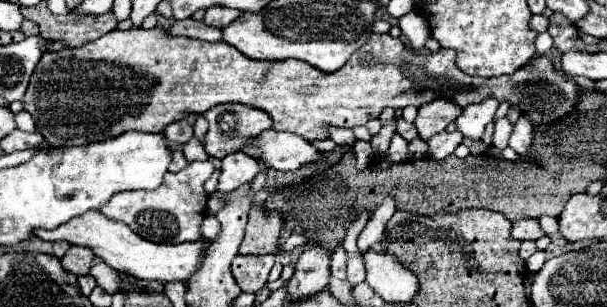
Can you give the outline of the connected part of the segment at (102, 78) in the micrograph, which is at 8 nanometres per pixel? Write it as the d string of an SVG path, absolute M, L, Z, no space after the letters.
M161 27L153 29L129 29L113 31L81 47L65 47L61 51L47 51L41 55L27 93L23 97L23 109L33 115L37 131L53 147L71 147L87 145L91 141L105 141L117 137L123 131L163 131L169 123L183 119L189 113L205 113L207 109L221 103L243 103L255 109L265 111L273 119L275 131L293 131L309 141L327 139L329 127L347 127L365 125L369 119L377 119L385 107L403 109L407 105L421 107L425 101L435 101L439 97L451 99L459 107L471 103L481 103L487 97L497 99L499 103L507 101L511 109L517 109L523 115L531 117L535 129L551 127L561 117L569 115L575 109L581 87L567 77L563 71L557 71L551 61L541 55L525 63L513 75L499 77L471 77L457 69L455 51L439 49L427 51L425 55L409 49L401 39L391 37L389 33L373 33L369 41L357 49L351 59L335 73L323 73L305 61L255 61L243 57L235 47L225 41L209 43L189 37L171 37L169 31Z

